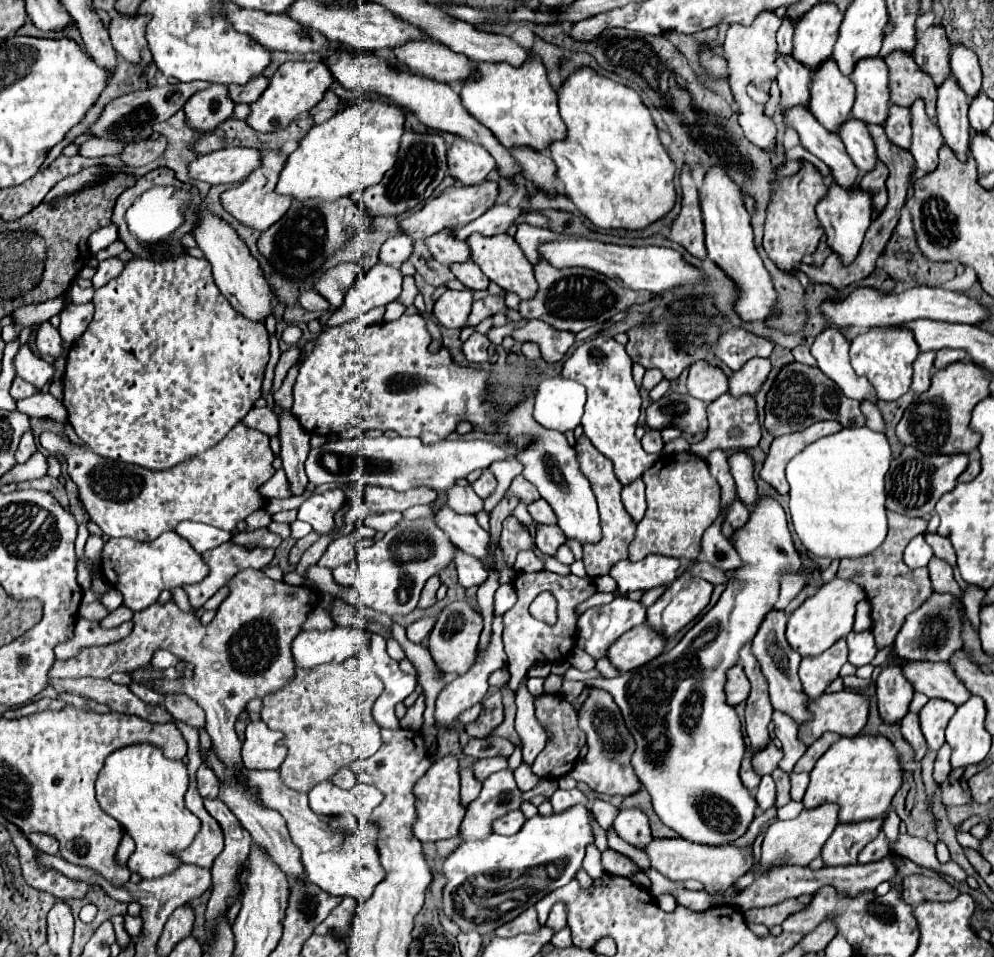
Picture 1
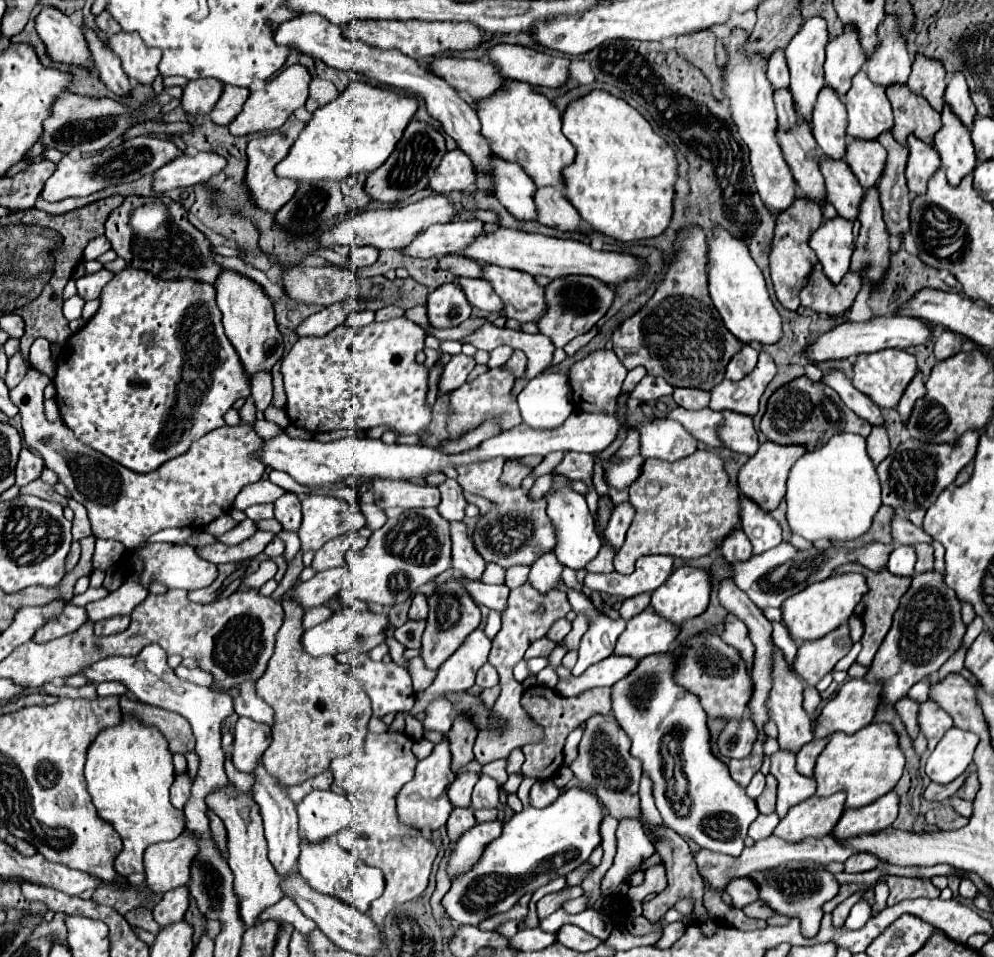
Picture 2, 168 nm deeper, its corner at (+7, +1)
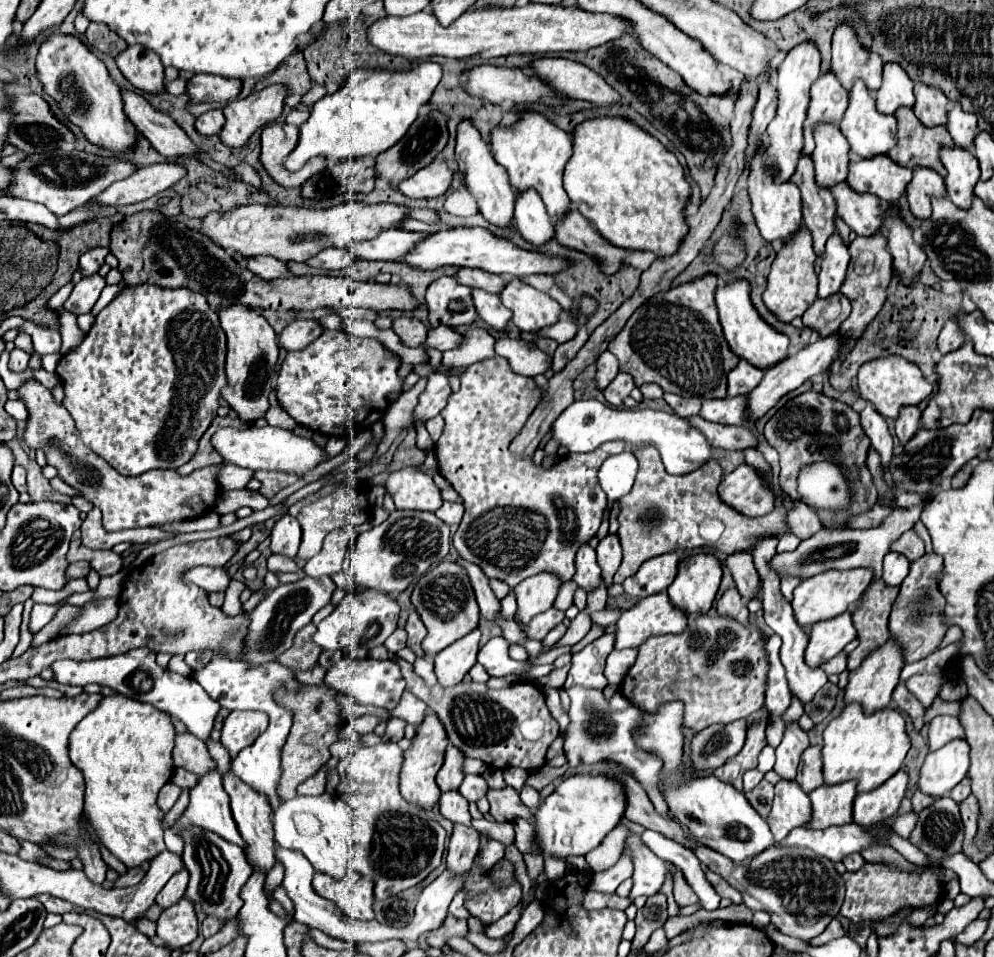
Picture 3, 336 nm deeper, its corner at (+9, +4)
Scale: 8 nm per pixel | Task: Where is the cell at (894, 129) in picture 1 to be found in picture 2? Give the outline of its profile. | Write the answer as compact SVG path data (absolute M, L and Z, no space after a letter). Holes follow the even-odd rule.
M885 131L877 139L887 149L887 163L885 171L879 179L879 191L881 191L881 207L883 207L883 219L887 223L887 231L901 235L909 231L909 203L911 193L905 179L905 163L909 149L901 145L891 131Z

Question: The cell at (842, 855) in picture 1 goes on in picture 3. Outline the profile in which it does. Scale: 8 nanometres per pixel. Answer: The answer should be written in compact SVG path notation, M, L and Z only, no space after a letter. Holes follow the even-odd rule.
M903 766L897 774L893 774L879 788L857 794L855 804L853 804L855 822L873 826L873 824L879 824L879 822L891 818L897 812L897 808L905 796L907 780L909 780L909 776Z

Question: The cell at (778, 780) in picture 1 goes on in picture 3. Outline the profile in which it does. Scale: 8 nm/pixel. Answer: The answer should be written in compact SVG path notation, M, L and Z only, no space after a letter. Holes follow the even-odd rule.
M761 780L757 784L757 788L743 792L747 802L765 818L771 812L771 802L773 802L773 784L769 784L767 780Z

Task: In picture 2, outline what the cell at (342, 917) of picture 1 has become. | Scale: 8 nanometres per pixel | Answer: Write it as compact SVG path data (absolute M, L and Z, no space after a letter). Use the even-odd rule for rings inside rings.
M283 897L283 901L279 901L277 905L273 905L271 909L267 909L267 913L263 913L263 921L265 919L275 919L275 921L287 921L291 923L297 931L301 933L311 933L315 931L315 921L311 921L309 917L305 917L299 907L289 899L289 897Z

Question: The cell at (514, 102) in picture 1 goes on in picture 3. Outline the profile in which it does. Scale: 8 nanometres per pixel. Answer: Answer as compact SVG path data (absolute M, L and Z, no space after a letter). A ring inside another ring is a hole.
M527 112L521 114L521 120L513 128L495 128L491 134L491 152L497 164L501 164L507 174L515 193L527 188L534 188L541 196L549 216L555 220L563 218L569 212L569 196L563 188L563 170L567 160L573 154L571 138L567 132L551 124L545 116Z

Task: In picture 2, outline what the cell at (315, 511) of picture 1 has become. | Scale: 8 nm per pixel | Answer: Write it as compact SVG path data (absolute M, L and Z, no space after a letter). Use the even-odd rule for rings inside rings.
M309 495L303 501L303 521L299 527L301 549L321 549L327 541L361 527L365 527L365 517L359 507L331 495Z

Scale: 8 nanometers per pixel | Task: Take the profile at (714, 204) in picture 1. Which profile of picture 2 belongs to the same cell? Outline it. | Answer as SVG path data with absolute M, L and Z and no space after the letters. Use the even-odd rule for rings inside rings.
M721 225L711 229L707 243L709 295L725 321L725 327L743 343L777 343L781 339L781 315L769 297L763 273L751 259L747 245L741 239L731 237L731 233Z

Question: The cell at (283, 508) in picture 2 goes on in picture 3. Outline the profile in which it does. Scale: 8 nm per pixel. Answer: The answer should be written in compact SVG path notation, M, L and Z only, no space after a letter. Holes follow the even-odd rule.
M289 514L283 516L271 532L271 554L283 554L295 558L299 542L301 542L301 528L297 520L291 518Z

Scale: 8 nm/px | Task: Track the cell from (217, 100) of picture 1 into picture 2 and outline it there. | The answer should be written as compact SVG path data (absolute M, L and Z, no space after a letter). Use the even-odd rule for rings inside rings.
M195 79L185 85L183 91L183 109L189 115L207 115L219 101L223 93L221 81Z

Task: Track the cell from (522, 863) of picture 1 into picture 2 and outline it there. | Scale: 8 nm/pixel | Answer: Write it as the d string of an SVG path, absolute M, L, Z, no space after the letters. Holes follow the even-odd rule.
M581 787L565 789L547 809L529 807L515 813L505 823L501 837L485 845L479 861L469 871L455 877L449 893L443 897L447 915L459 925L479 925L497 913L509 911L525 893L533 893L551 883L555 877L571 873L575 867L587 861L591 851L601 843L601 819L601 801L591 791ZM555 855L565 857L561 867L555 865Z

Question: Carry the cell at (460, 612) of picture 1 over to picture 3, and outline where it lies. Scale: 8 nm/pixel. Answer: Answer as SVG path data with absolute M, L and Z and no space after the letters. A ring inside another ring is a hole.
M443 560L437 568L429 570L419 578L415 584L415 590L411 594L413 608L421 616L421 622L427 628L427 636L423 640L423 652L425 658L435 658L443 648L453 644L455 640L467 636L471 630L479 626L479 606L469 582L467 572L463 566L457 566L455 562Z

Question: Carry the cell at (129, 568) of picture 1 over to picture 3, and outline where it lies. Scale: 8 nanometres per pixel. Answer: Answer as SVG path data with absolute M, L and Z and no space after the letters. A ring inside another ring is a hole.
M197 566L189 572L185 572L185 580L197 584L205 592L225 592L231 576L223 568L211 568L211 566Z

